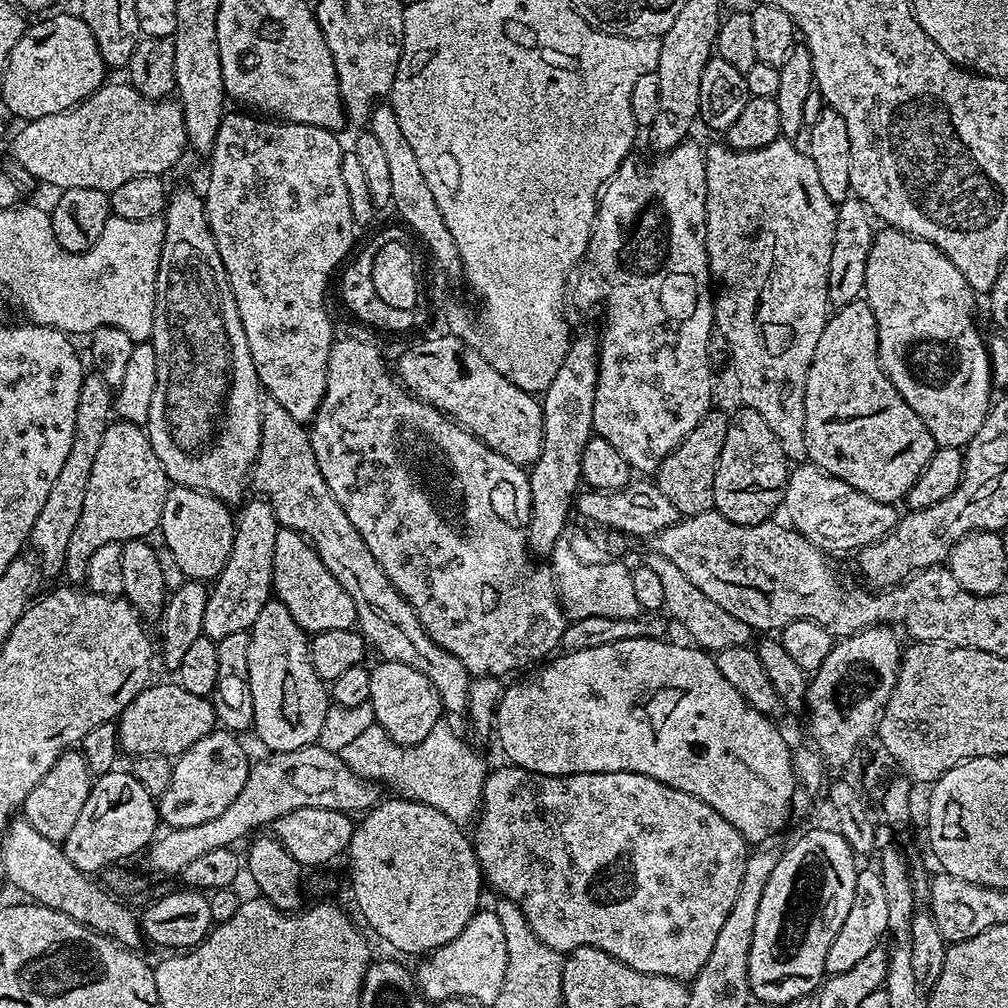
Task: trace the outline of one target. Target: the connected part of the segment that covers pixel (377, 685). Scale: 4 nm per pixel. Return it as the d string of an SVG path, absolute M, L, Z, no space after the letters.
M384 660L380 662L377 668L373 667L371 669L371 674L368 703L372 705L372 714L375 723L384 729L384 733L395 744L407 746L422 742L422 738L426 738L426 734L430 734L430 730L434 730L434 726L441 723L442 705L440 703L440 695L436 693L436 687L421 672L414 670L410 666L406 666L402 662Z

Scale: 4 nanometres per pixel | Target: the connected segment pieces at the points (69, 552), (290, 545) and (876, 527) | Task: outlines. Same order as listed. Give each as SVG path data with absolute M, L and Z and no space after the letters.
M128 420L109 423L90 470L82 518L78 518L78 526L74 526L74 534L70 534L70 546L66 546L62 572L65 577L68 575L67 583L84 584L86 562L90 562L90 554L101 546L151 537L162 518L162 502L166 502L169 487L170 481L162 462L158 462L158 454L154 454L150 446L147 431Z
M280 528L274 538L274 562L272 563L272 592L290 610L294 622L305 633L315 634L326 630L352 628L356 622L354 602L326 566L312 545L294 530Z
M808 462L801 463L789 471L782 501L782 512L788 515L787 523L797 534L809 540L825 554L852 554L878 542L896 527L896 510L893 505L883 504L854 490L850 485L821 472Z

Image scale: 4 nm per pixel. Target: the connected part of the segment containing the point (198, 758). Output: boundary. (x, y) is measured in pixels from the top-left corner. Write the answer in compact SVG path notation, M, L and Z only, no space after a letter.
M213 730L206 738L194 742L190 750L186 750L181 756L175 757L172 765L172 777L166 790L158 798L158 816L161 821L168 823L169 829L201 826L202 823L210 821L222 814L232 802L235 796L243 788L247 780L250 760L244 757L240 744L235 735L223 730Z

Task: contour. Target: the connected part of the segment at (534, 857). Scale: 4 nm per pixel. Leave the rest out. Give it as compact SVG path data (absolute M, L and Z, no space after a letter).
M507 766L508 768L496 768L487 773L484 777L484 789L480 794L480 807L478 815L474 821L474 829L476 828L476 836L474 835L474 847L476 849L476 861L480 864L480 875L496 892L501 892L503 899L511 904L516 904L520 908L532 933L542 941L546 946L550 946L556 952L567 954L573 948L597 948L606 954L610 954L616 960L620 960L626 966L630 966L639 972L649 972L651 976L669 976L672 980L681 982L691 981L698 973L700 968L706 962L706 958L710 958L710 950L714 948L714 938L718 936L718 930L722 928L722 922L726 920L726 914L730 912L730 906L734 902L734 898L738 892L742 870L744 869L744 861L746 859L746 841L738 830L734 830L734 826L730 826L730 822L726 822L726 818L722 818L722 814L718 814L710 806L706 806L706 802L702 802L698 798L694 798L690 794L686 794L677 788L667 788L662 782L658 782L654 778L650 778L646 774L634 774L633 772L575 772L569 776L547 776L541 772L528 772L525 768L517 768L515 766Z

